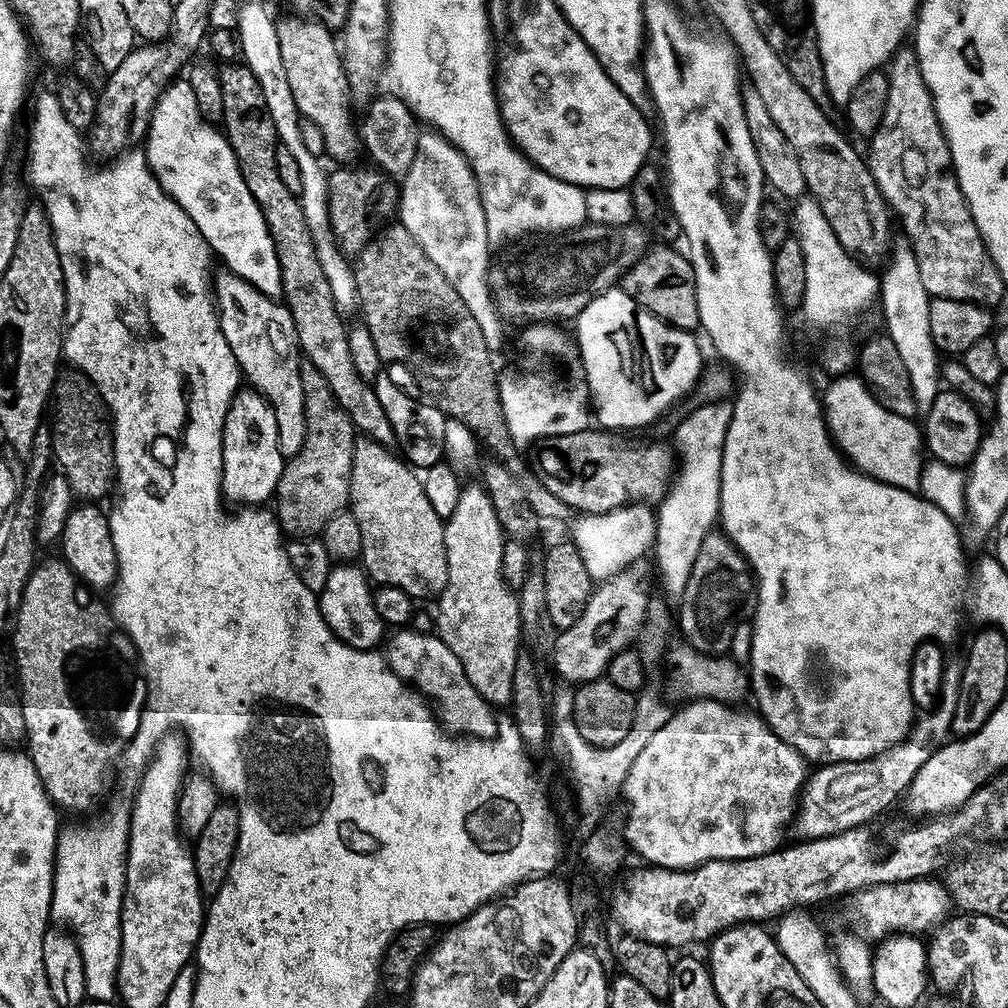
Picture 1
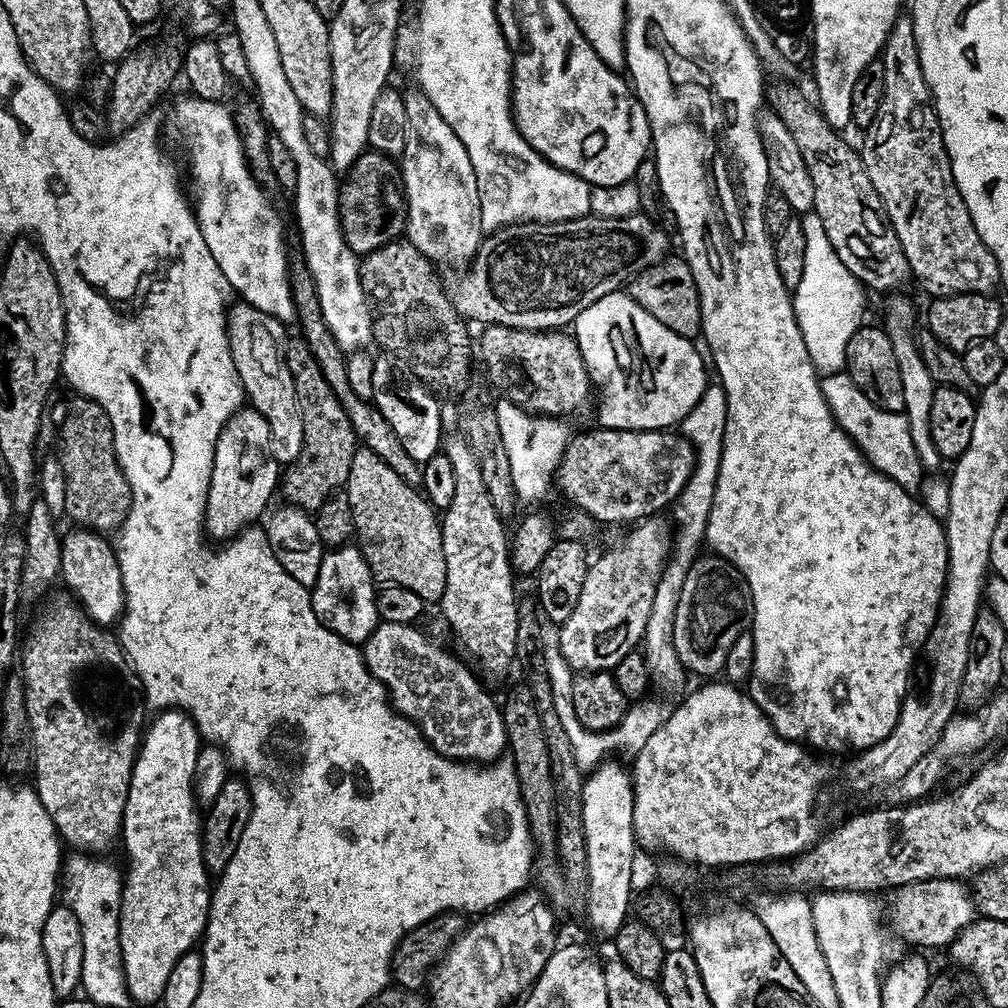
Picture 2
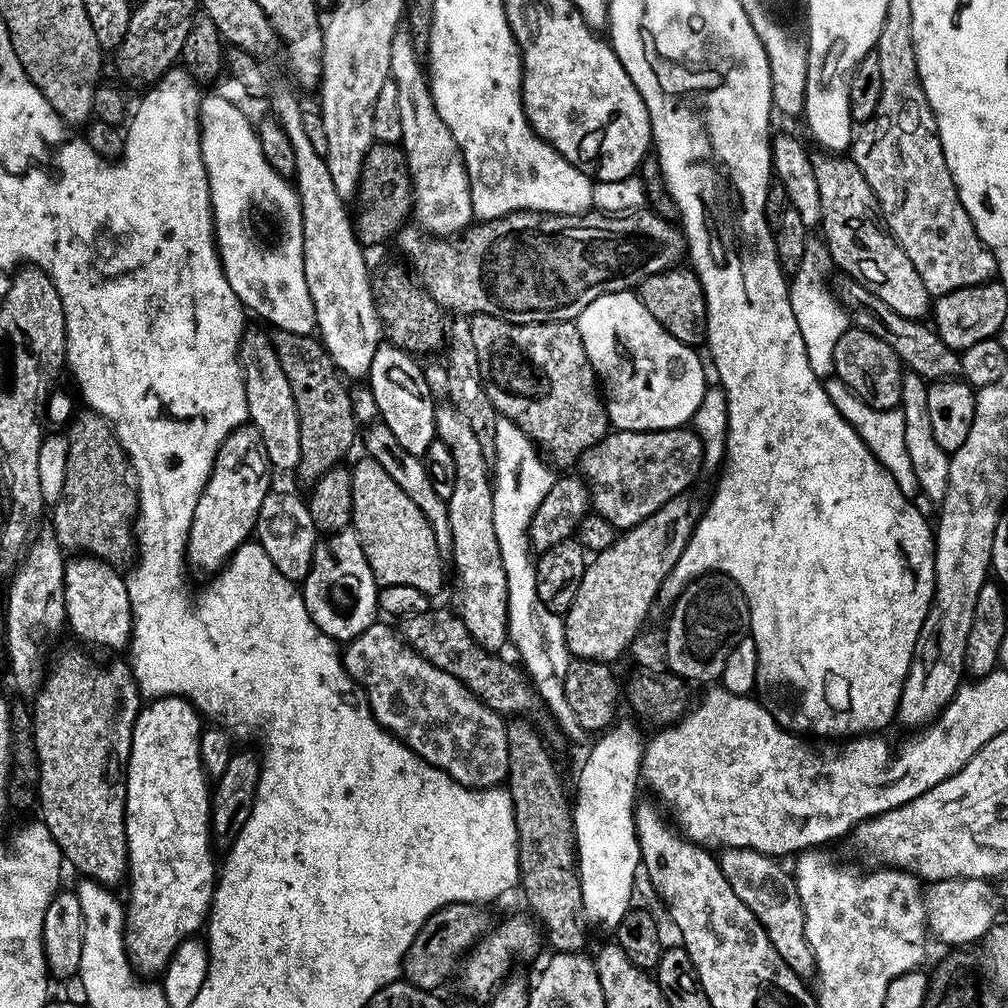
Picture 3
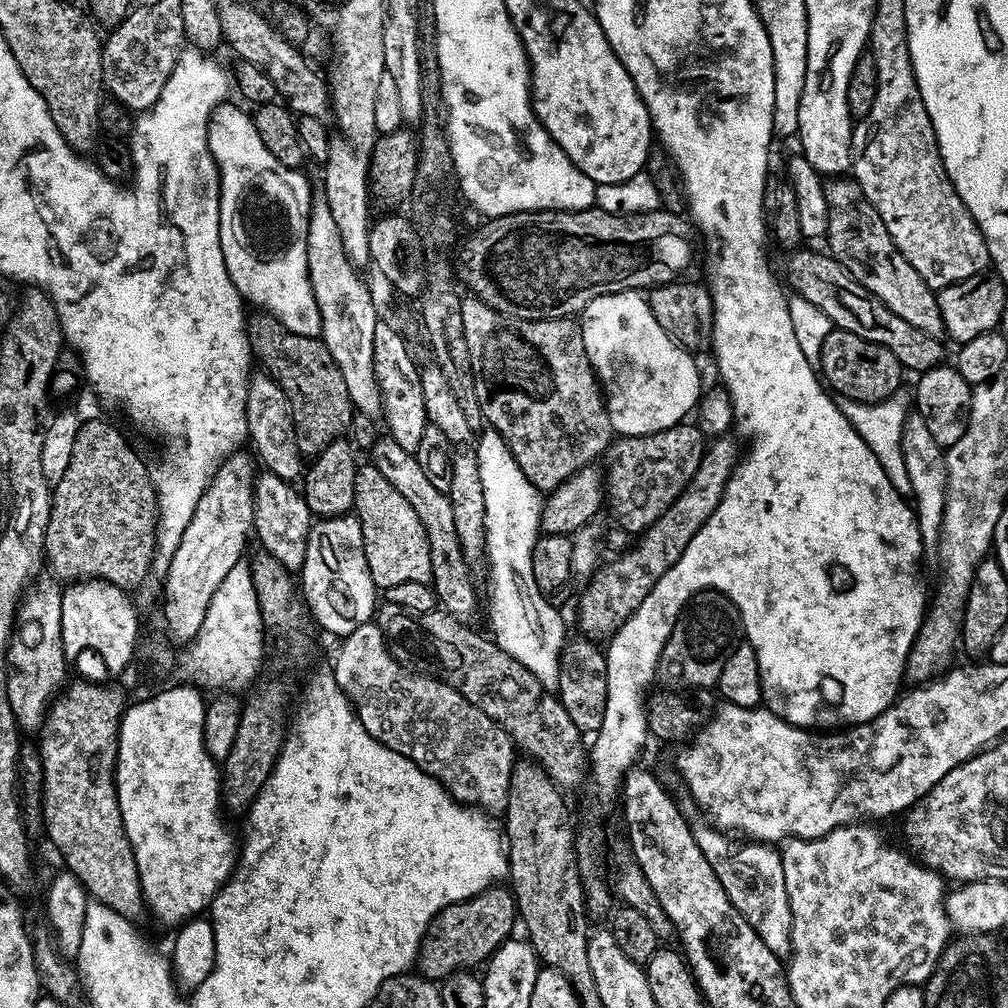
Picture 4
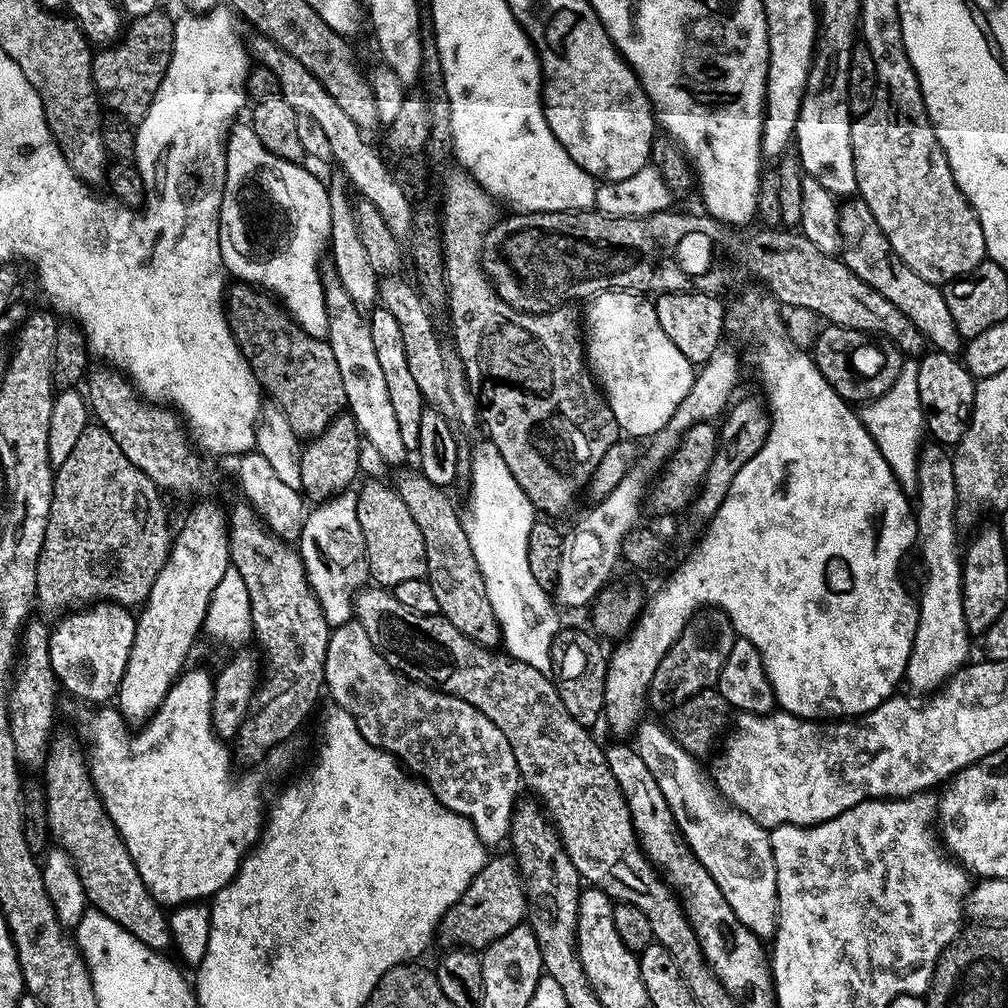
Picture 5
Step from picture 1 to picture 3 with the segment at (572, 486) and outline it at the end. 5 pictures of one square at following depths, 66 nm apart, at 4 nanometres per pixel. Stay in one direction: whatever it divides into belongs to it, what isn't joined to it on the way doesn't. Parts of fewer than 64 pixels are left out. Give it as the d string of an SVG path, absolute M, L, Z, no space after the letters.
M691 427L663 428L662 430L654 430L653 432L621 432L619 430L612 430L609 431L607 436L603 436L594 446L590 446L583 452L578 461L578 472L584 483L588 485L590 504L594 512L602 518L608 519L617 530L627 530L635 526L638 522L650 518L650 514L658 511L670 498L679 496L682 492L689 491L693 487L691 484L695 482L696 475L702 472L703 463L704 447L700 441L700 436Z

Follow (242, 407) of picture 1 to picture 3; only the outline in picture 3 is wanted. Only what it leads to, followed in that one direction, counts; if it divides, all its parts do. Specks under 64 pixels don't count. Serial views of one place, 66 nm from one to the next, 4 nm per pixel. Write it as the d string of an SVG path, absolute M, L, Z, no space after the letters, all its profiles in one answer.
M251 422L241 424L222 442L212 467L210 478L198 498L198 506L194 506L194 522L188 531L188 551L186 560L189 565L201 568L207 574L215 574L227 564L228 559L236 553L236 549L253 535L256 519L262 510L262 498L273 487L274 469L266 454L266 442L262 434Z

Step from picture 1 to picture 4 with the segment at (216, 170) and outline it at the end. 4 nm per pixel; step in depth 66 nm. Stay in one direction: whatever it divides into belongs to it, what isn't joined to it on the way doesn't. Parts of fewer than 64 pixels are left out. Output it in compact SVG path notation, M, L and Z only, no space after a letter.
M232 102L220 104L213 110L208 123L208 141L214 162L220 171L220 241L222 242L222 254L226 262L226 270L230 274L234 286L249 305L257 304L255 307L259 311L268 312L274 318L278 318L278 322L282 322L282 326L286 326L288 332L319 337L322 330L322 318L318 310L318 302L314 298L314 290L310 286L310 274L308 273L308 219L312 213L314 195L312 196L312 188L308 185L307 178L303 176L304 172L299 168L287 168L278 162L278 158L262 142L261 135L255 129L253 117L248 112L246 114L242 109L235 108Z

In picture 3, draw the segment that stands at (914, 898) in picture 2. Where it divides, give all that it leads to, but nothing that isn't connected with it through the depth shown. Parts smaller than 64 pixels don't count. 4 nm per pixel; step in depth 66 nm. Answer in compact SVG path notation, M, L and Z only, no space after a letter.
M954 878L953 880L933 880L923 889L924 908L928 912L928 931L948 946L972 946L972 943L983 941L984 936L997 923L996 908L998 909L998 896L991 888L988 880L978 878Z

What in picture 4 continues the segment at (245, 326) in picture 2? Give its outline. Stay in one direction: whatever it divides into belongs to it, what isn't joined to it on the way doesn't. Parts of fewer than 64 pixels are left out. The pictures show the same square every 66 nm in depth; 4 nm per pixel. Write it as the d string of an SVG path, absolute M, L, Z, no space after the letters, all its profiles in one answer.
M263 370L253 371L248 381L246 418L248 419L248 440L253 444L251 447L262 461L263 467L283 480L299 481L302 476L302 464L300 468L302 457L296 445L292 407L288 396L284 393L284 388L278 386L274 377Z

